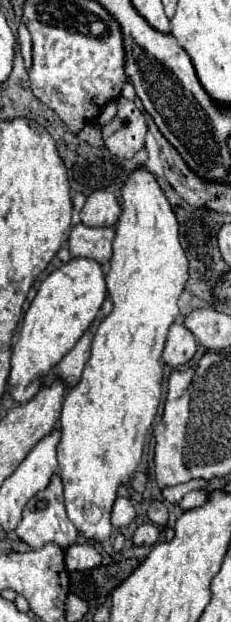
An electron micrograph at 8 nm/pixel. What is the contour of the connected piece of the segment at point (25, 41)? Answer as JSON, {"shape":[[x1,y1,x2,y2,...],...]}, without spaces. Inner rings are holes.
{"shape":[[23,23,19,25,19,45,21,45,21,55,25,59,25,67,29,69,31,67,31,35]]}

